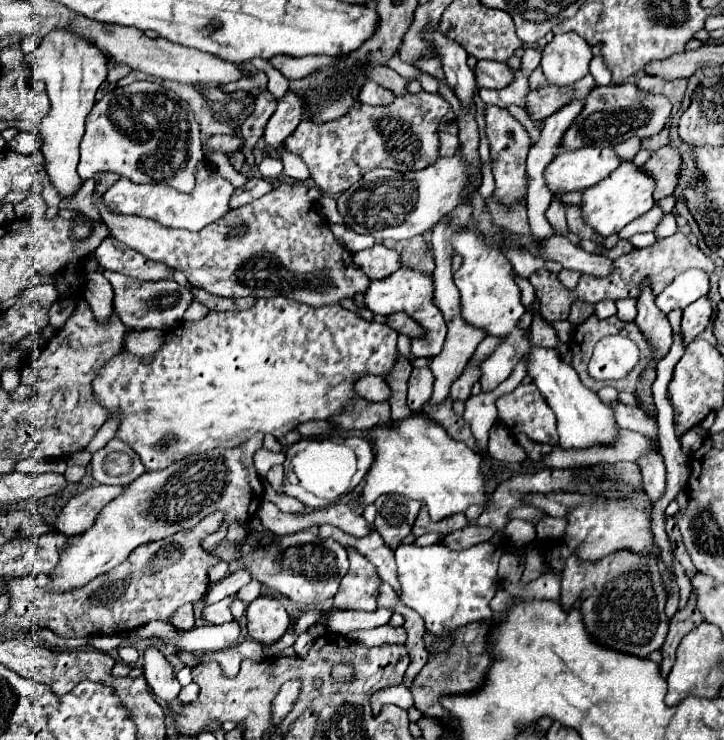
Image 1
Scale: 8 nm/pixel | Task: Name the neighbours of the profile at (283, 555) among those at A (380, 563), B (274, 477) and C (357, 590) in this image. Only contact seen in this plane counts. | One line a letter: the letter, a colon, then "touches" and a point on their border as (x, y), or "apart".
A: touches (330, 538)
B: apart
C: touches (343, 577)

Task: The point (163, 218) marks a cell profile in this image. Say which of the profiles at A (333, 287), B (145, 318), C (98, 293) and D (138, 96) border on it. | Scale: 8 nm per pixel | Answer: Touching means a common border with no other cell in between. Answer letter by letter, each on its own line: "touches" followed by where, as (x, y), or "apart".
A: touches (159, 222)
B: apart
C: apart
D: touches (165, 183)

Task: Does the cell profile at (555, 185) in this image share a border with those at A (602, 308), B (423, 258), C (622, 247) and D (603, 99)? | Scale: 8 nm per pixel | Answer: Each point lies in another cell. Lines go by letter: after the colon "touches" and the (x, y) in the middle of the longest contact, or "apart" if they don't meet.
A: apart
B: apart
C: apart
D: touches (588, 146)

